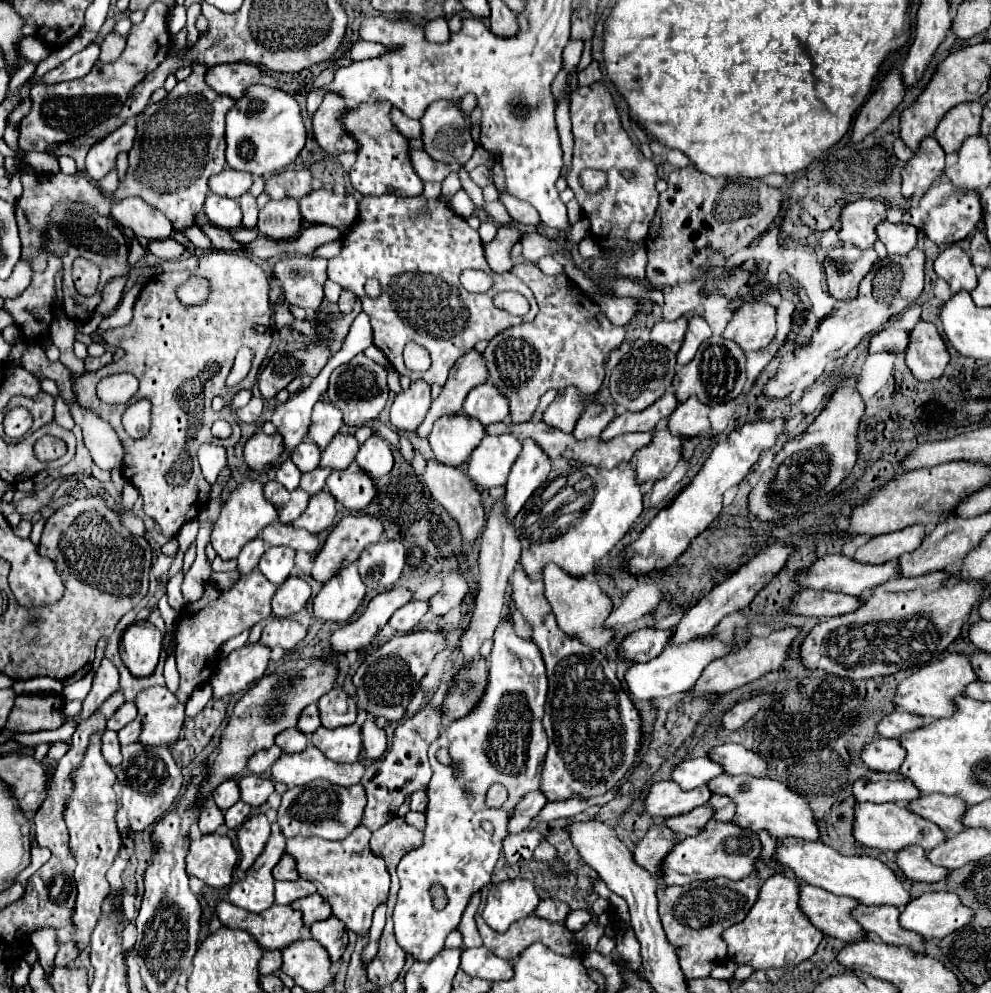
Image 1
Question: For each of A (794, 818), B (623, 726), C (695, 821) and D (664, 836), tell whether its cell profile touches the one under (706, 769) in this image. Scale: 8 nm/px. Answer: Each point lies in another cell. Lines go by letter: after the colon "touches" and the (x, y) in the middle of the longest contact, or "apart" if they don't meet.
A: touches (713, 777)
B: apart
C: apart
D: apart

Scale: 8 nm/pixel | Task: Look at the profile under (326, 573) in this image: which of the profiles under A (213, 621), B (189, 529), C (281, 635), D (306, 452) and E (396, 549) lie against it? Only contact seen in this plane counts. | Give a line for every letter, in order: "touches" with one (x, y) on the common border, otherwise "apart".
A: apart
B: apart
C: apart
D: apart
E: touches (366, 548)

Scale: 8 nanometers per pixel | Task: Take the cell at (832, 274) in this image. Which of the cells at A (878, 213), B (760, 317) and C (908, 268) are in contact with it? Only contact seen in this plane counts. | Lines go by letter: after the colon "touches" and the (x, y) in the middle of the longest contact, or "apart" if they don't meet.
A: touches (857, 246)
B: apart
C: touches (858, 285)

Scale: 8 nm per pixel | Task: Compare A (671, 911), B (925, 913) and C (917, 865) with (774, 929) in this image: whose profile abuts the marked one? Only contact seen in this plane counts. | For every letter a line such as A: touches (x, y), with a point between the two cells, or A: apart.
A: touches (737, 923)
B: apart
C: apart

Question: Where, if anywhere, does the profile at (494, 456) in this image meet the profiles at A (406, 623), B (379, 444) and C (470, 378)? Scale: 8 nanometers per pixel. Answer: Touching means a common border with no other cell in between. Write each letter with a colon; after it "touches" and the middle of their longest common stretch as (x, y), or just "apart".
A: apart
B: apart
C: apart

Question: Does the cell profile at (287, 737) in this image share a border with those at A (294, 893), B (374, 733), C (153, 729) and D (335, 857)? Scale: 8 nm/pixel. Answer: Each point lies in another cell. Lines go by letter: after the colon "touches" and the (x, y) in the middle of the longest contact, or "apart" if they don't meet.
A: apart
B: apart
C: apart
D: apart

